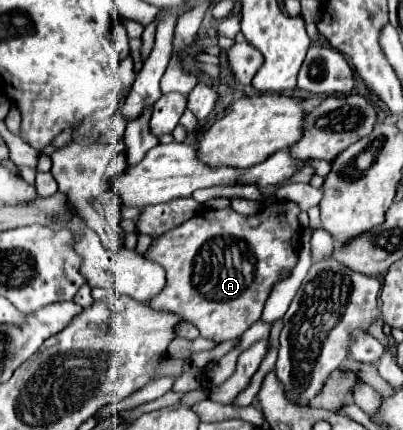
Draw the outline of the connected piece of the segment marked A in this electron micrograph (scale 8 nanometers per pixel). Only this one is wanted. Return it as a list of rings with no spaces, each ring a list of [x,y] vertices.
[[[278,201],[264,207],[256,215],[242,215],[234,209],[202,209],[200,215],[184,221],[182,225],[166,231],[158,237],[146,259],[158,263],[166,271],[166,287],[158,293],[148,305],[176,315],[184,315],[188,323],[194,323],[200,329],[200,335],[212,341],[230,341],[240,337],[252,323],[262,315],[264,303],[278,279],[282,269],[294,269],[298,263],[298,243],[300,243],[300,207],[294,201]]]

